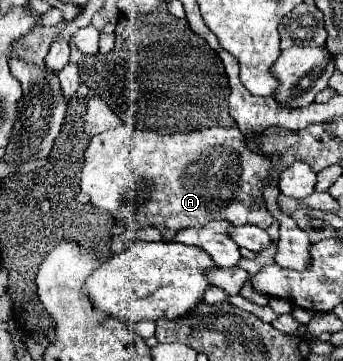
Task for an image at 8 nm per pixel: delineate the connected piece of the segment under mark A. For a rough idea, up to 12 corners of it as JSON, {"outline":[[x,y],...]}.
{"outline":[[236,127],[90,139],[80,191],[164,241],[268,229],[270,161]]}

